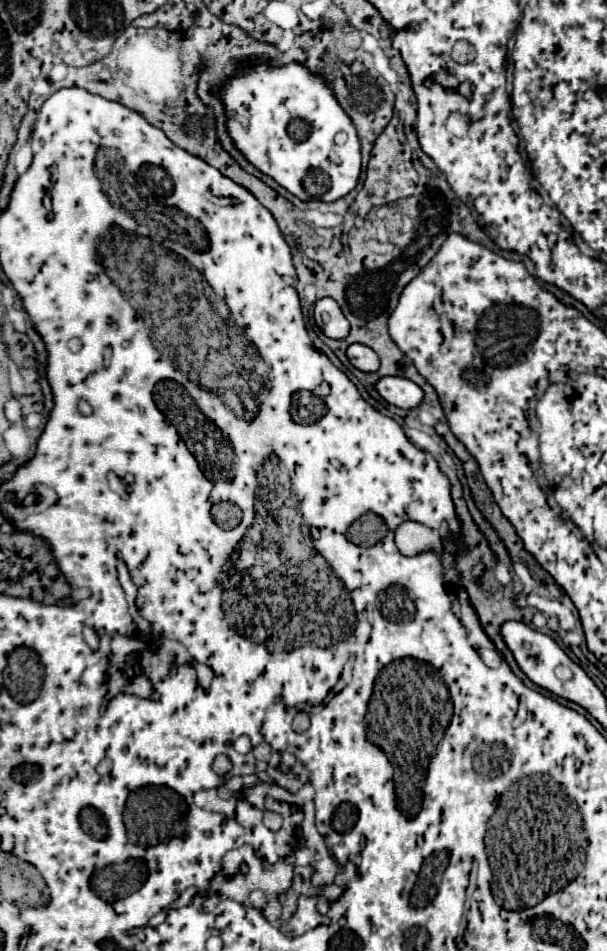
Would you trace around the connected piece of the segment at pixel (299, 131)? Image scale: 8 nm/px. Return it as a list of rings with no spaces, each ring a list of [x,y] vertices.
[[[256,61],[252,69],[236,73],[222,89],[222,101],[228,109],[228,133],[234,139],[242,155],[258,167],[262,173],[270,175],[284,189],[294,193],[302,201],[336,201],[350,193],[360,177],[360,141],[350,117],[336,105],[332,89],[312,77],[308,69],[296,63],[284,67],[270,67],[264,61]]]

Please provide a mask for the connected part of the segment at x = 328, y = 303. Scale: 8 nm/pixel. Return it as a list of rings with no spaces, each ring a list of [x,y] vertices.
[[[324,297],[316,303],[314,319],[316,319],[316,325],[324,331],[324,335],[328,335],[332,339],[344,339],[350,331],[348,319],[340,311],[338,303],[330,297]]]

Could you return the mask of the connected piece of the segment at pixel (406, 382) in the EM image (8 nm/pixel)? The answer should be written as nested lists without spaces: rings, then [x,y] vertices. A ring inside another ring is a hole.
[[[382,377],[376,385],[378,393],[400,409],[414,409],[422,403],[424,391],[414,381],[404,377]]]

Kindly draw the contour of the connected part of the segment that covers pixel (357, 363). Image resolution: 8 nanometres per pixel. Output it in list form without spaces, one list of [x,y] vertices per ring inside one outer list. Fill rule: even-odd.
[[[352,343],[352,345],[348,347],[348,351],[346,351],[346,353],[348,353],[350,363],[352,363],[356,369],[364,371],[364,373],[378,371],[378,367],[380,367],[380,359],[378,359],[376,351],[372,351],[368,345]]]

